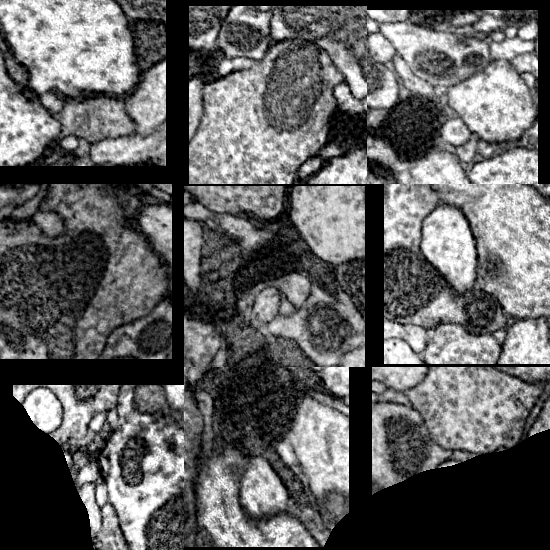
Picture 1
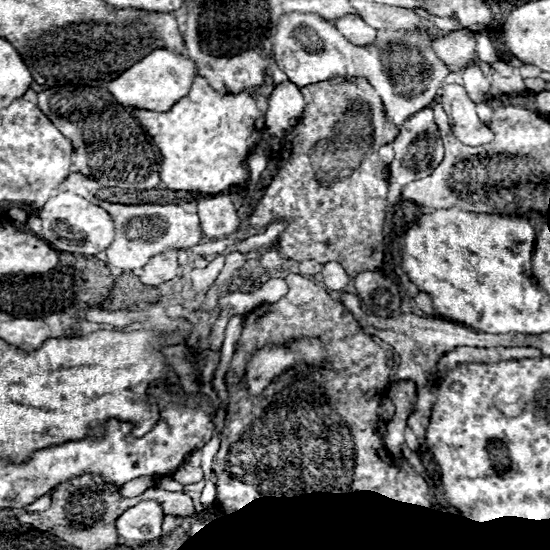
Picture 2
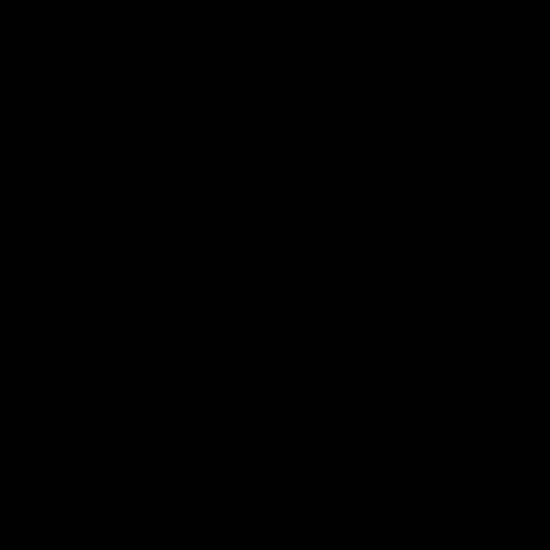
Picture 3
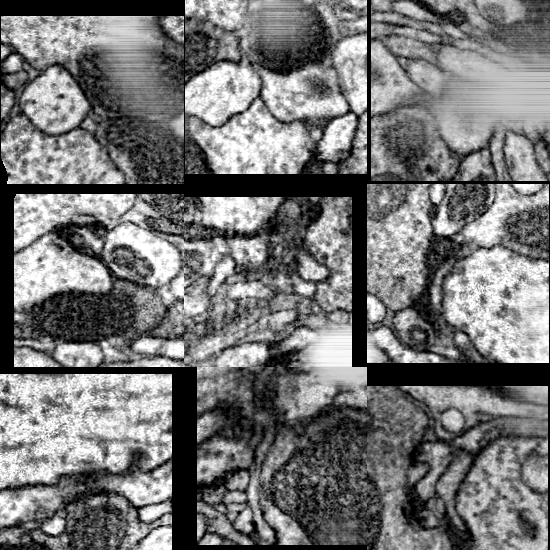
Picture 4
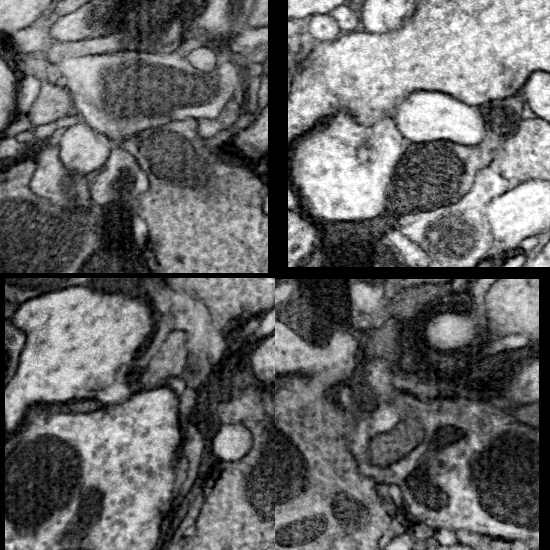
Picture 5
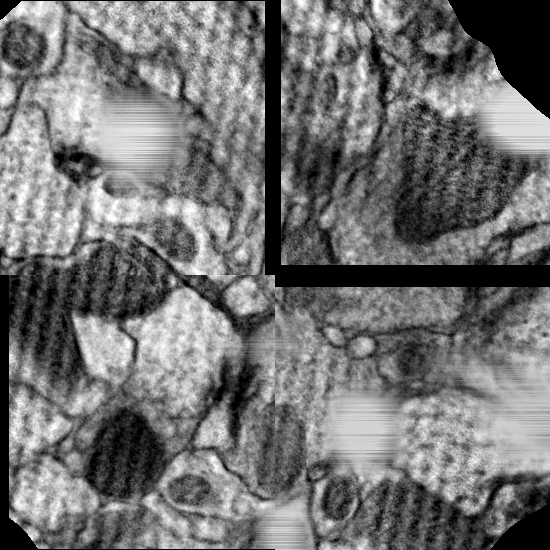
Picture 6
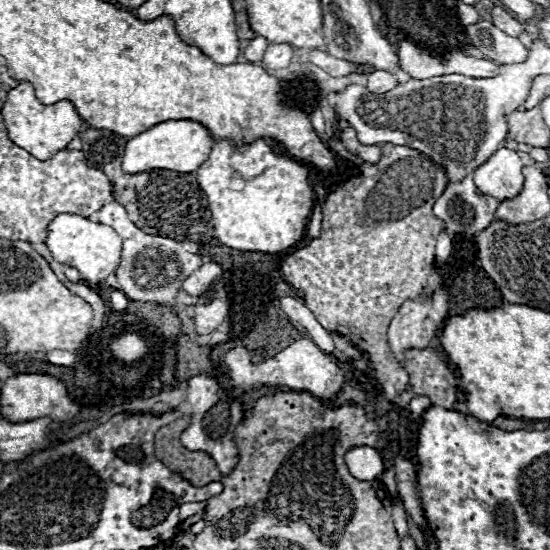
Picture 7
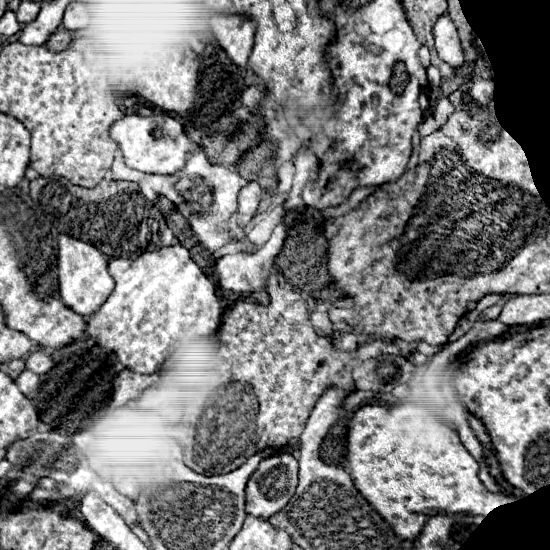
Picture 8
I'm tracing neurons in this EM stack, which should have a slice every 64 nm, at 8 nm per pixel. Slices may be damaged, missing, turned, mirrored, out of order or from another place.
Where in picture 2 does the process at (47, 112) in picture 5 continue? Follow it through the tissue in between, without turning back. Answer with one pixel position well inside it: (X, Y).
(455, 49)

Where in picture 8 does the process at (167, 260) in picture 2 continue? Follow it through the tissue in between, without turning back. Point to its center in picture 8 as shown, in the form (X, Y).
(249, 197)

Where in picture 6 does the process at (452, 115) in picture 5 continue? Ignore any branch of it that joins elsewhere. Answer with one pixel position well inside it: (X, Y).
(107, 351)

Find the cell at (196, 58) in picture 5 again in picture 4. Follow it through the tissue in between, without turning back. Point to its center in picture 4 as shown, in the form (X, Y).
(431, 79)

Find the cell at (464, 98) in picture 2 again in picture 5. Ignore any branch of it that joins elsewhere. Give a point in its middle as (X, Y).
(81, 149)

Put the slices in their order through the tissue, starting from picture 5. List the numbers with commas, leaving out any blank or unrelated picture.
5, 7, 1, 8, 6, 2, 4

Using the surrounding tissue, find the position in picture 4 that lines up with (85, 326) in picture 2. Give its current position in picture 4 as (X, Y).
(138, 355)

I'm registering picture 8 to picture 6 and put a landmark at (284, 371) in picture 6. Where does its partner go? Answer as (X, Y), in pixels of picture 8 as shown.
(261, 345)

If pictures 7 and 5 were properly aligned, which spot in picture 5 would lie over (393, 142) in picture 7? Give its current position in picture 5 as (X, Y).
(189, 119)

